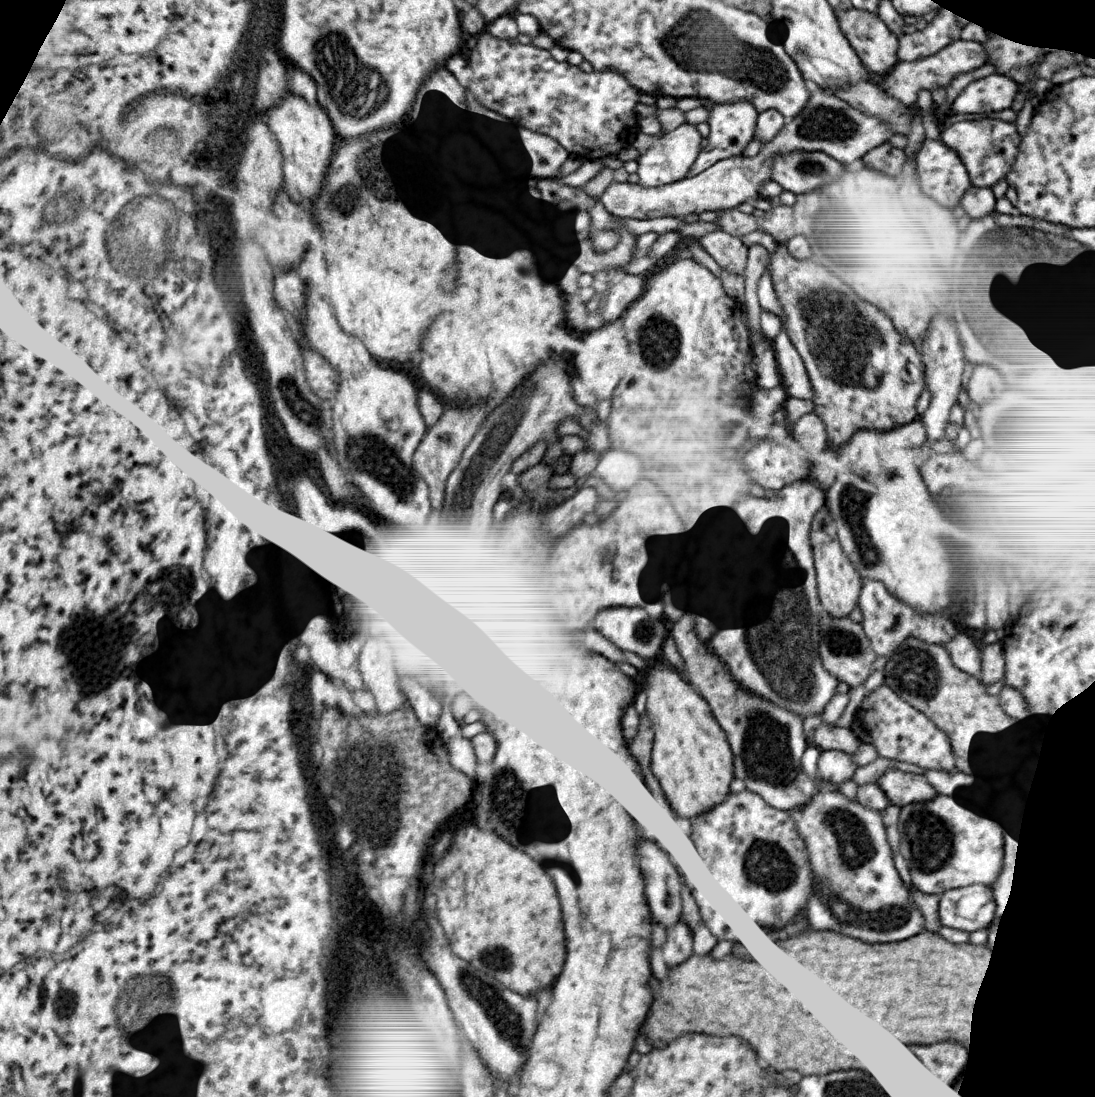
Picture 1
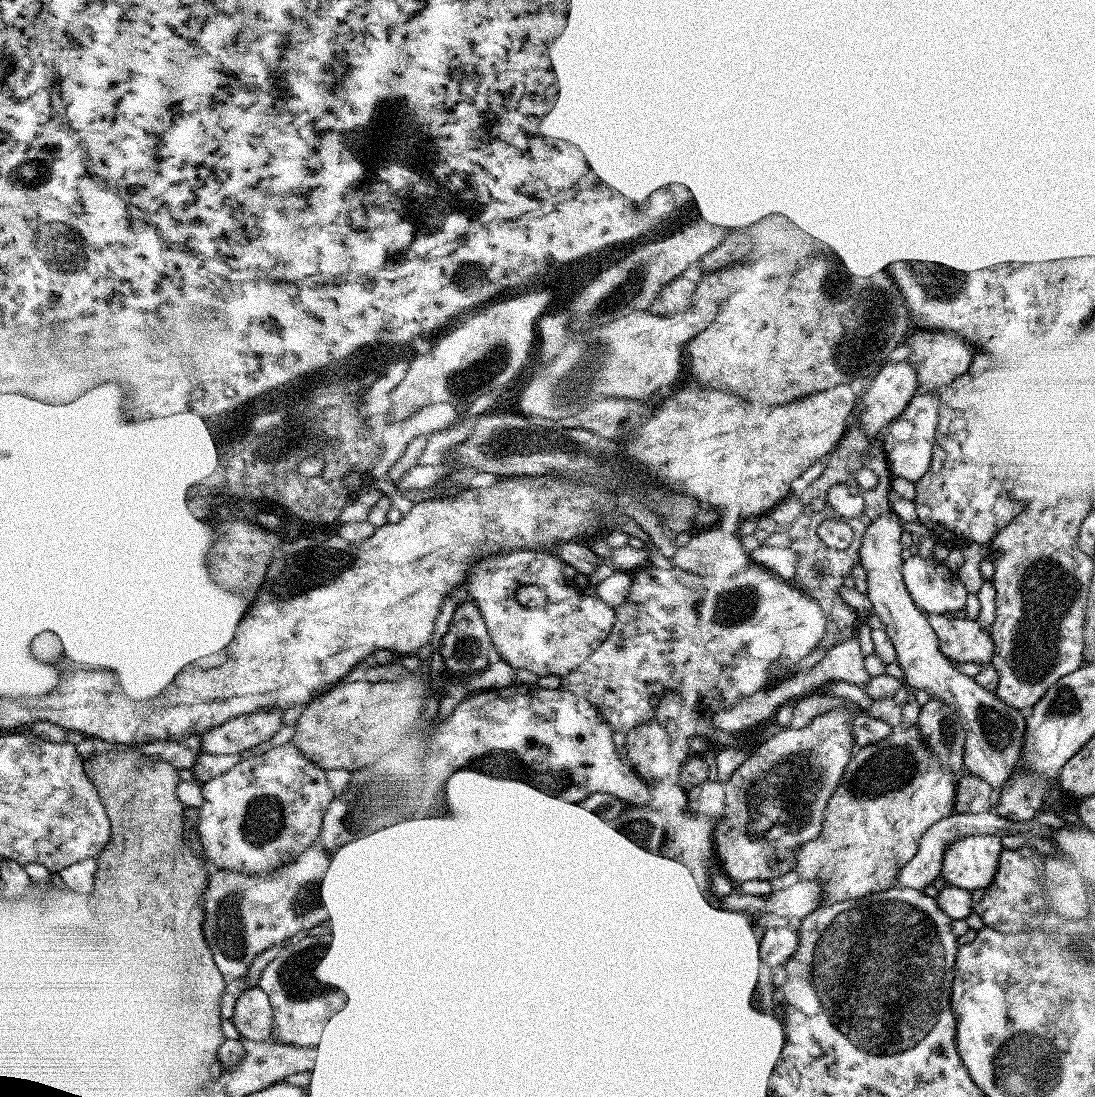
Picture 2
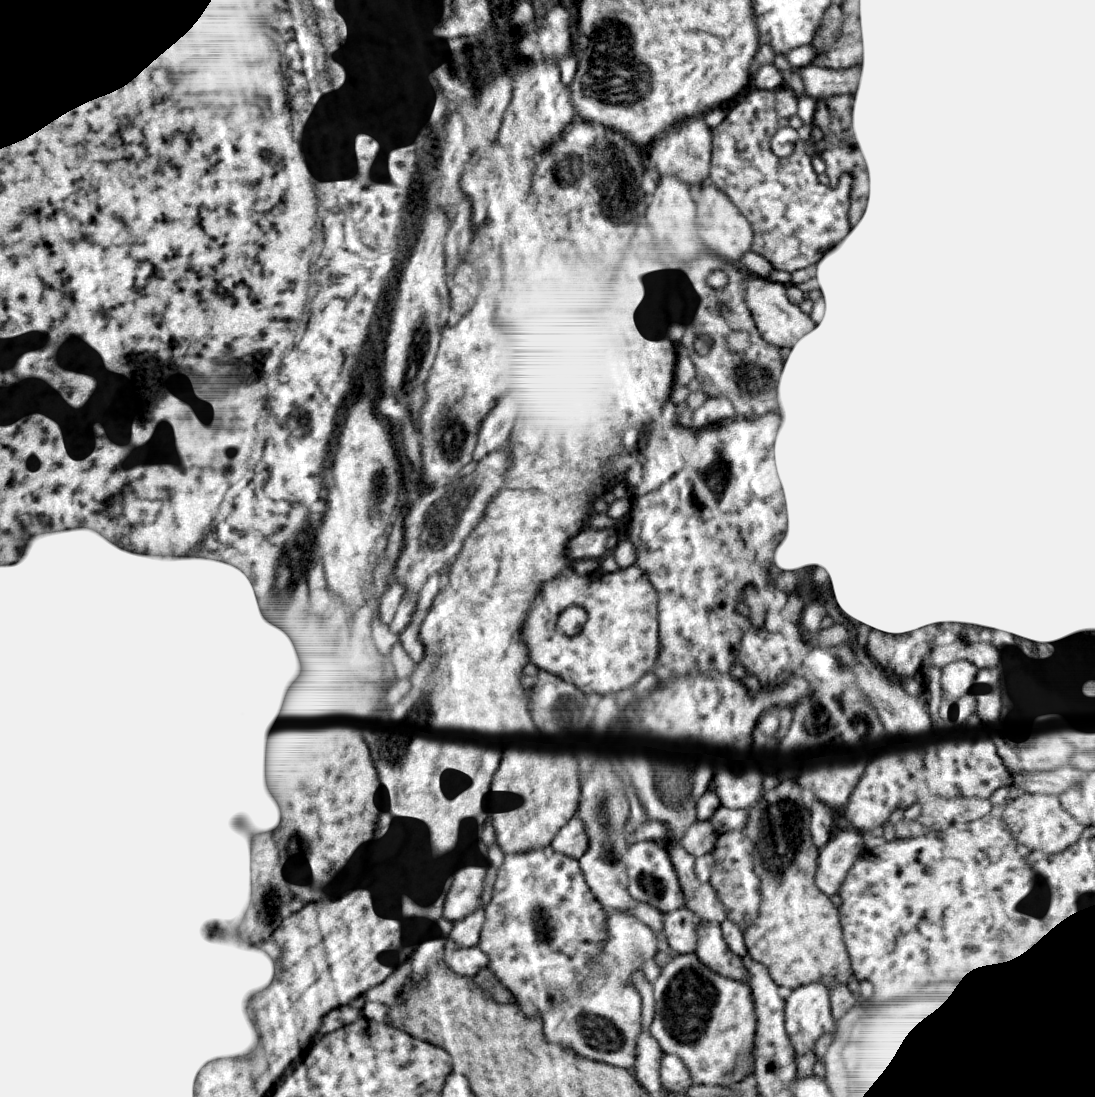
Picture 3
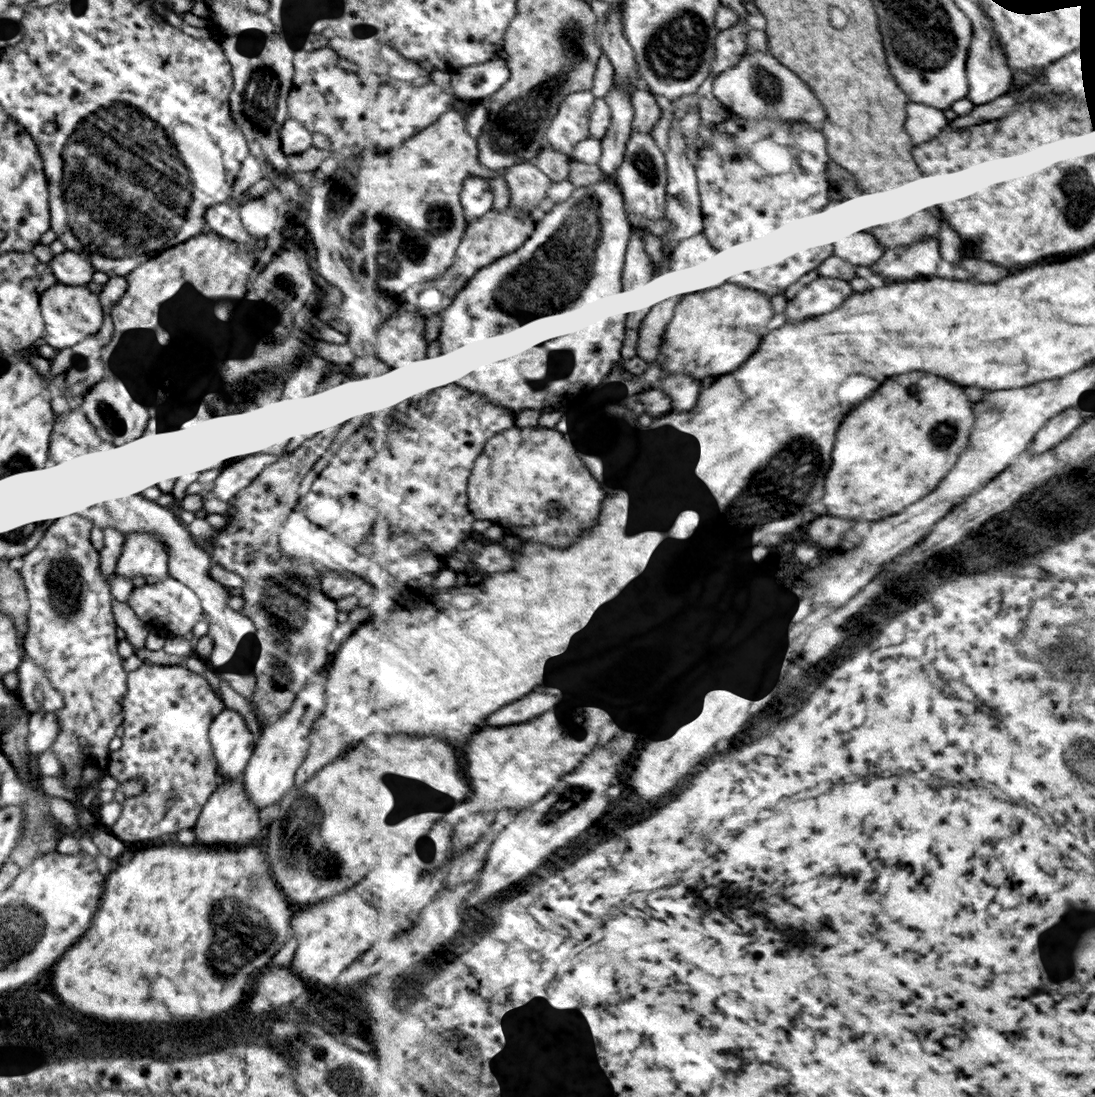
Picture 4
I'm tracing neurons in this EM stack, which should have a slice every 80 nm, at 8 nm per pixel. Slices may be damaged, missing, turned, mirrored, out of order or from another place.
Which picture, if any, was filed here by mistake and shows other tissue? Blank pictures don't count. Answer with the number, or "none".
none

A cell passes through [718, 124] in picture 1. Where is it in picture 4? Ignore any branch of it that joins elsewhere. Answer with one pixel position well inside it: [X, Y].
[143, 555]

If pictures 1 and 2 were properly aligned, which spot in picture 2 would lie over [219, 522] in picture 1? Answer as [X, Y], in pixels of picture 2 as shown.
[525, 228]

